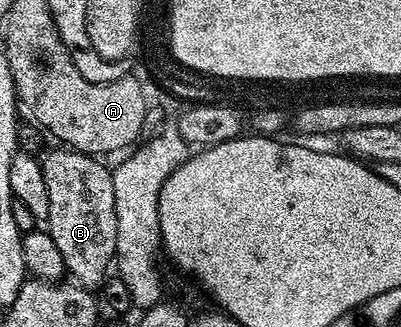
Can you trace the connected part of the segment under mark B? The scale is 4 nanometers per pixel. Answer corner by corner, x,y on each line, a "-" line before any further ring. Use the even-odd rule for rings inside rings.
56,146
53,152
39,157
42,178
46,178
46,194
50,194
46,231
62,253
67,275
89,290
103,285
109,275
108,266
110,270
116,256
118,225
112,168
100,160
103,159
87,152
74,152
67,146

